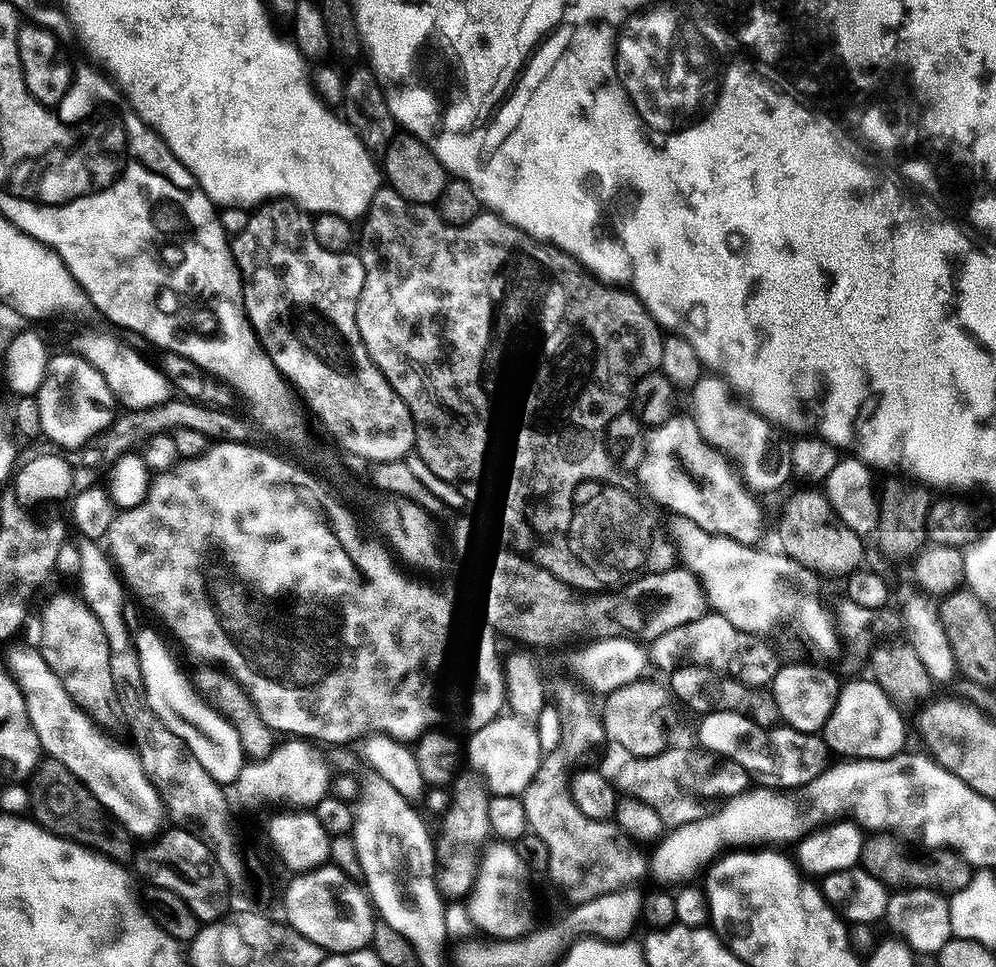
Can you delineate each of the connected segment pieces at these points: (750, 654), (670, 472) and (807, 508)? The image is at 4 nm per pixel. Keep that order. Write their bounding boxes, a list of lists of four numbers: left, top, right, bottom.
[[651,614,782,689],[634,415,762,546],[780,490,862,578]]

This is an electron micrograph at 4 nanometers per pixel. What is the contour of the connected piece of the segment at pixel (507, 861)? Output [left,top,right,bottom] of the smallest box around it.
[466,842,537,940]

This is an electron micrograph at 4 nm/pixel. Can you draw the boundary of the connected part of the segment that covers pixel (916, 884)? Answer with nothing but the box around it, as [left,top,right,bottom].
[859,834,974,894]

